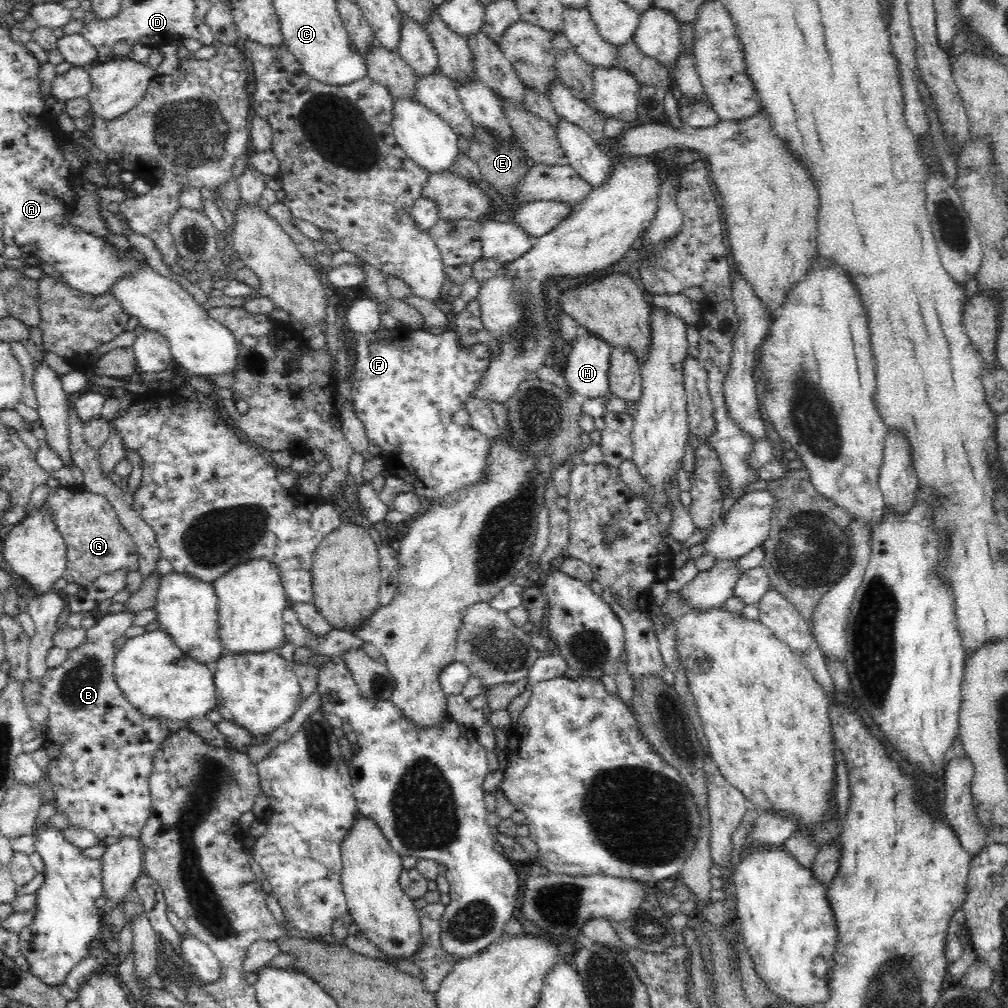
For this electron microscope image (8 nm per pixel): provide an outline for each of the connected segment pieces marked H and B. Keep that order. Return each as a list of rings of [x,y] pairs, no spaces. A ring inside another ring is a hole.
[[[585,330],[573,342],[562,375],[569,391],[580,401],[602,398],[608,394],[608,368],[612,349],[606,341]]]
[[[124,610],[98,620],[87,630],[87,640],[70,651],[64,663],[45,673],[39,692],[39,701],[49,710],[42,749],[50,758],[50,765],[44,771],[54,791],[56,810],[68,816],[69,826],[86,828],[100,840],[108,836],[141,838],[142,828],[151,814],[149,774],[153,759],[156,750],[170,736],[168,719],[144,716],[124,698],[116,683],[114,668],[118,650],[114,641],[125,636],[134,618],[135,613]]]

